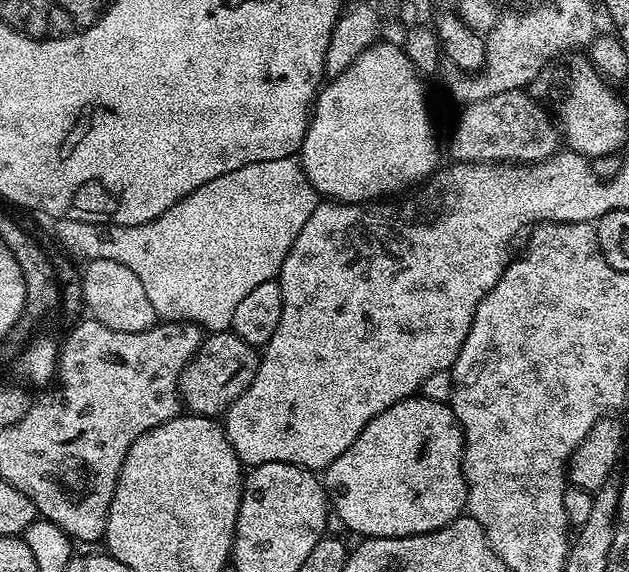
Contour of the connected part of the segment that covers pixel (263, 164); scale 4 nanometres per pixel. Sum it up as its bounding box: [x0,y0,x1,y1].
[53,156,319,333]

